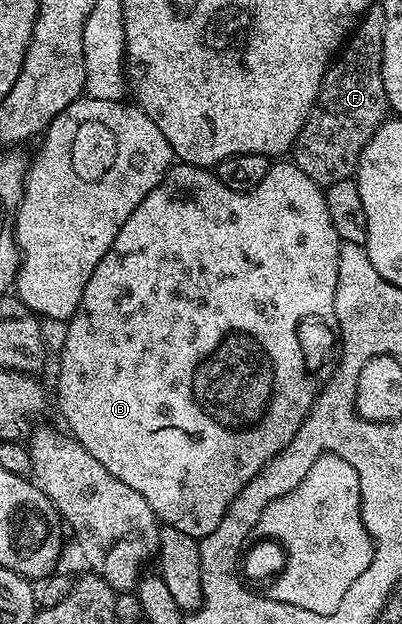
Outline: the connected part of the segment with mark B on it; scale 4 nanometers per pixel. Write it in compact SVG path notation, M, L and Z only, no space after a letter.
M292 161L274 162L267 177L250 191L227 189L212 170L190 163L178 162L170 167L164 181L143 197L139 209L135 209L123 229L119 229L119 237L115 237L111 249L103 253L103 261L95 265L95 273L91 273L91 281L87 281L83 289L79 309L68 320L66 345L59 352L61 368L57 371L57 407L65 418L68 434L77 439L111 477L119 477L123 485L131 485L131 489L151 505L162 524L180 529L192 539L206 539L215 525L223 521L231 501L235 501L238 493L287 446L291 437L295 437L299 425L303 425L319 398L319 387L313 384L314 372L301 367L293 327L297 327L297 319L309 315L309 311L329 315L329 303L335 303L341 244L335 225L331 225L331 213L327 213L324 190Z

